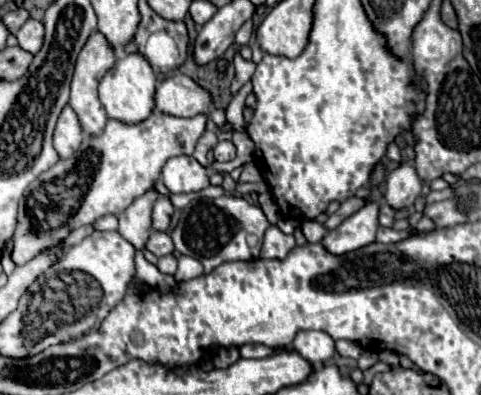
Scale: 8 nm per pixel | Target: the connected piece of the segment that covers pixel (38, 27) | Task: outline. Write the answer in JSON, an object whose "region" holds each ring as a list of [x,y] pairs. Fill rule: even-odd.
{"region":[[[28,20],[18,32],[16,32],[18,44],[20,48],[24,48],[30,54],[36,54],[42,48],[42,40],[44,40],[44,26],[38,20]]]}

